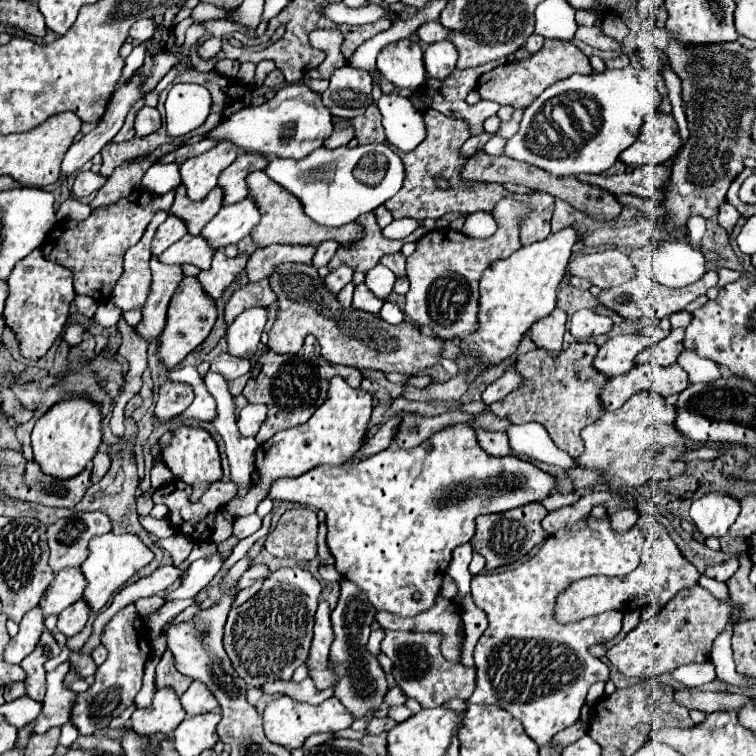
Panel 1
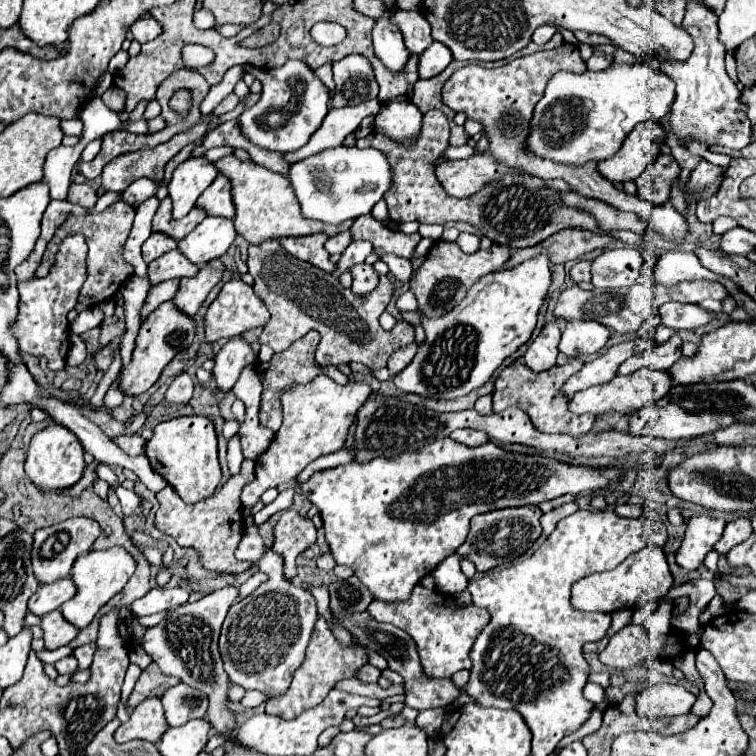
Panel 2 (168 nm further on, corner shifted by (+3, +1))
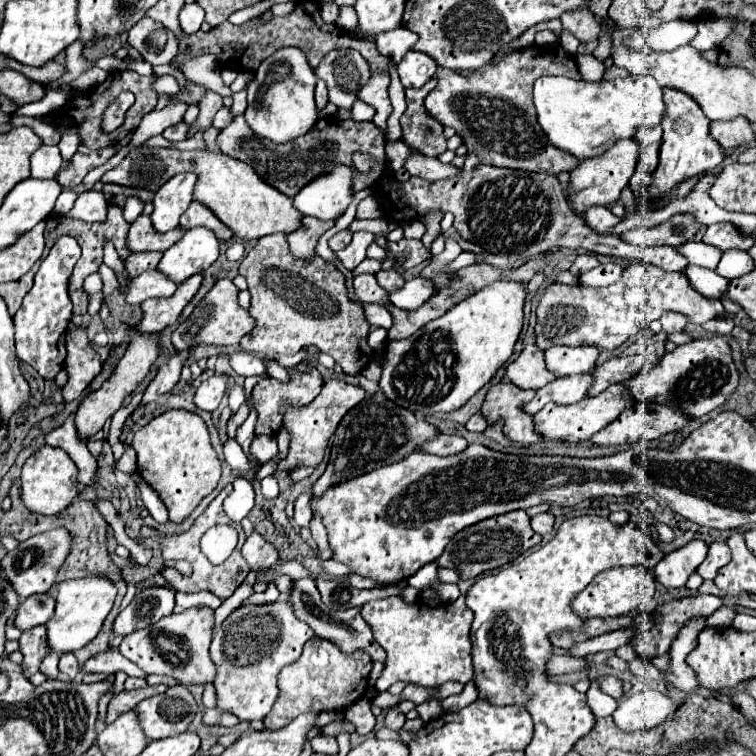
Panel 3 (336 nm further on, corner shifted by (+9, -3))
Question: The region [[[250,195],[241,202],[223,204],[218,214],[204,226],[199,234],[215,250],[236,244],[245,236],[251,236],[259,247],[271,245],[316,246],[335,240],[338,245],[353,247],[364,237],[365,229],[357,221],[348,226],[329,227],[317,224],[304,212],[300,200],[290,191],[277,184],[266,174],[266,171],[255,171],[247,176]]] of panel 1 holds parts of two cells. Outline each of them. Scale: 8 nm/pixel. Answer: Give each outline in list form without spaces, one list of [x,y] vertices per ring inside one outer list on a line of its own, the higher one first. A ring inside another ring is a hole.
[[[255,171],[247,176],[247,184],[250,187],[249,197],[255,198],[260,209],[261,220],[252,230],[251,236],[259,247],[271,245],[298,245],[316,246],[335,240],[338,245],[353,247],[364,237],[365,229],[357,221],[349,223],[348,226],[329,227],[317,224],[313,218],[309,218],[304,212],[300,200],[290,191],[277,184],[266,174],[266,171]]]
[[[247,197],[241,202],[223,204],[218,214],[199,234],[208,240],[215,250],[223,249],[250,235],[260,220],[260,209],[255,198]]]

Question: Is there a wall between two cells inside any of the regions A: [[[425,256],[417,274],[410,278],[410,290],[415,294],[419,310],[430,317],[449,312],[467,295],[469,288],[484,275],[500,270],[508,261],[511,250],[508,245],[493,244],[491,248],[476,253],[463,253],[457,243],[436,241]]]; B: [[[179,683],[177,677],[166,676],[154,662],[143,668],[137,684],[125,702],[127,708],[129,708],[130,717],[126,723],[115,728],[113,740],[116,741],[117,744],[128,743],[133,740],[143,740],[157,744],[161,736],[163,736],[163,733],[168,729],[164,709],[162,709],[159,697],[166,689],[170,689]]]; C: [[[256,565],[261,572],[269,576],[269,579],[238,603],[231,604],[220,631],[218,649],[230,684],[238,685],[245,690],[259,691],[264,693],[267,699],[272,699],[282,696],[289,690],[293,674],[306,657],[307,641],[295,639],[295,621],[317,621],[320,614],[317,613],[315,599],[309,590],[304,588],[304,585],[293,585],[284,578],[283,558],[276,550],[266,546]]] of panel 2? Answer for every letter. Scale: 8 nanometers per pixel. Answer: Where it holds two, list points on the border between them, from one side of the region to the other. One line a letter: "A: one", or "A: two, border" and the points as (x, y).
A: one
B: two, border (158, 698), (150, 696), (129, 709)
C: one

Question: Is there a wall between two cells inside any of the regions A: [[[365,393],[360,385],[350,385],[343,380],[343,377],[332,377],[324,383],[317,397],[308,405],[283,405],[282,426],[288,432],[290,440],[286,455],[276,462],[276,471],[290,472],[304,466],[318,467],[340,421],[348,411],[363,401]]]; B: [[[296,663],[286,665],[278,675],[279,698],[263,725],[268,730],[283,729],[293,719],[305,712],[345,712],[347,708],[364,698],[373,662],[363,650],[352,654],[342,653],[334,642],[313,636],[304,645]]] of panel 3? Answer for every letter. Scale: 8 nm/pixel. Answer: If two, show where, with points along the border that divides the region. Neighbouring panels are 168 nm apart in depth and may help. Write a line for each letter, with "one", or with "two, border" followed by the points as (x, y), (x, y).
A: one
B: one

